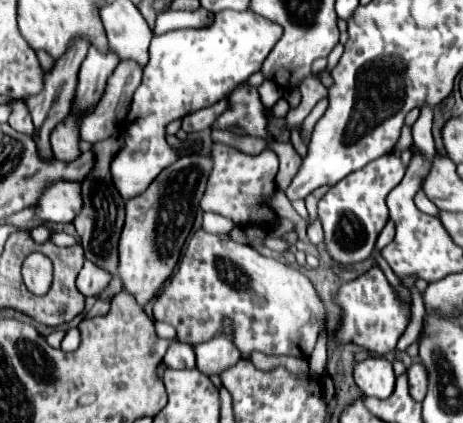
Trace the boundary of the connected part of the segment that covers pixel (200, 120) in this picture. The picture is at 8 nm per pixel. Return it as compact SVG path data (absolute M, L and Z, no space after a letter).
M222 99L222 101L218 101L218 103L212 105L212 107L206 107L206 109L200 109L200 111L196 111L196 113L186 115L186 117L182 119L182 129L184 129L186 133L212 129L214 119L218 119L218 115L220 115L222 111L226 111L226 103L228 103L228 101Z

